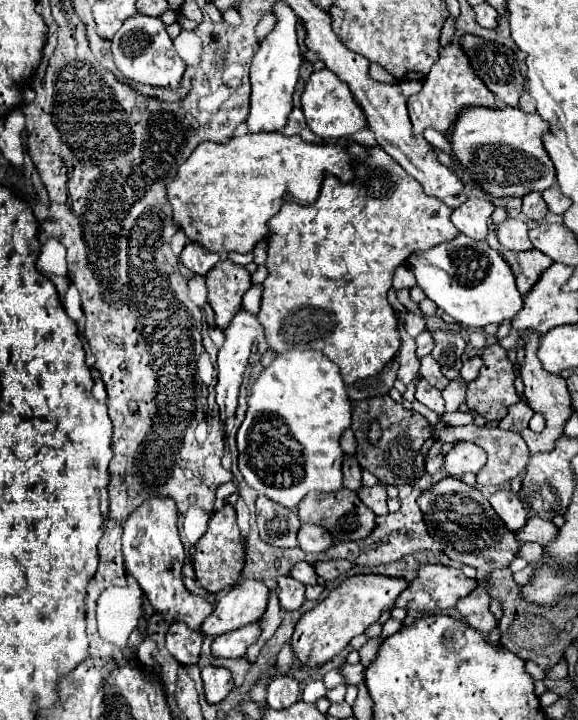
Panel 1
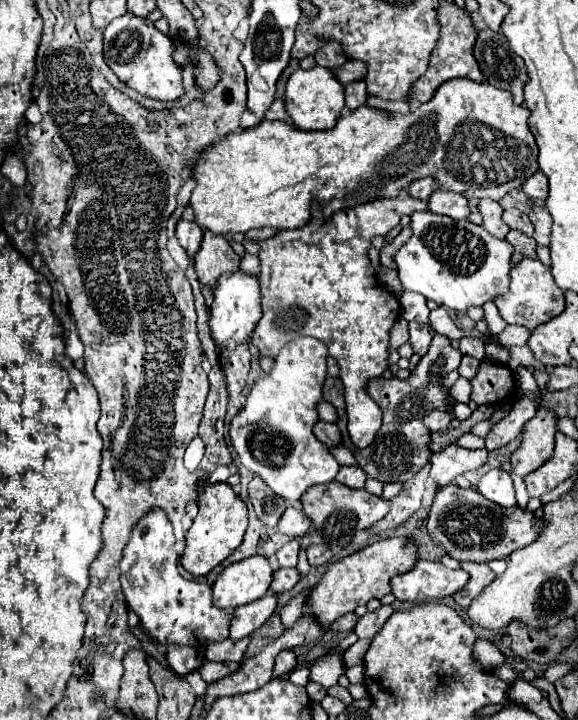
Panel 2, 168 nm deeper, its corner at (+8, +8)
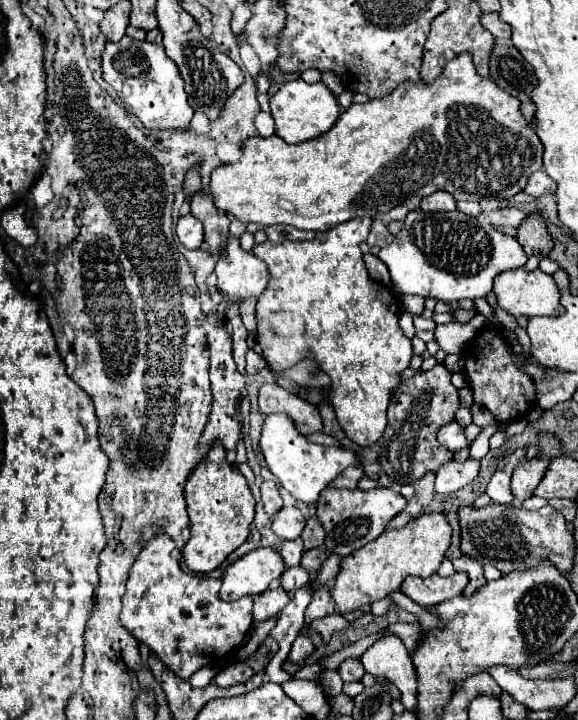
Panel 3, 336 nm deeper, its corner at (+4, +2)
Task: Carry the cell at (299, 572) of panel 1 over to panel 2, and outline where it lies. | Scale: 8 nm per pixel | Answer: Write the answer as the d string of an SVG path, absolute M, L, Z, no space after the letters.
M290 540L288 544L284 544L276 552L278 564L280 566L296 566L296 562L298 562L298 548L300 548L300 542L298 540Z

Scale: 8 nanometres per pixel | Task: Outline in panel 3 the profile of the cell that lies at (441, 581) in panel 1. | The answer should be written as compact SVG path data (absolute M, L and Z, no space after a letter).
M432 574L430 578L408 576L402 582L400 590L402 590L402 594L406 594L416 604L430 608L430 606L446 602L454 596L460 596L466 586L468 586L466 574L454 574L454 576L448 576L448 578Z

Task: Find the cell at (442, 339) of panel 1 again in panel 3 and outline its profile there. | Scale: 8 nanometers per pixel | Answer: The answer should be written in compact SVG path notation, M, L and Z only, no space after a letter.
M438 362L432 370L418 372L410 380L404 380L398 384L398 388L392 392L388 406L388 426L384 430L384 436L370 448L358 448L336 422L336 414L330 402L320 402L318 410L324 422L324 432L334 436L344 448L352 450L360 462L360 468L364 474L372 480L376 480L380 486L394 486L394 484L414 484L420 480L426 472L436 472L442 464L452 460L452 452L446 450L436 440L438 426L454 420L454 414L460 408L460 396L458 390L450 382L450 370Z

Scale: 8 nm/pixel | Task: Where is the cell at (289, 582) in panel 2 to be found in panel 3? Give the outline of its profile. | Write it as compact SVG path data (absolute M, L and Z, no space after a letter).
M296 566L296 568L286 568L284 574L280 576L280 586L282 586L286 592L294 592L294 590L302 588L308 580L310 580L310 574L308 574L304 568L300 568L300 566Z

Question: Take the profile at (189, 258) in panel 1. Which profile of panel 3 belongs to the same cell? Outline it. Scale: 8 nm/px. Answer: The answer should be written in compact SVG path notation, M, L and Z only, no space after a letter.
M186 214L178 220L176 224L176 234L178 240L188 248L188 250L198 250L204 242L202 236L202 222L198 222L192 214Z

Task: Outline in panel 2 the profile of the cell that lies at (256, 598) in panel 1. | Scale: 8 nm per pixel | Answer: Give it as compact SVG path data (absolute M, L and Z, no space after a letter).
M250 556L226 566L214 582L214 606L234 610L254 602L268 592L272 584L272 566L266 556Z

